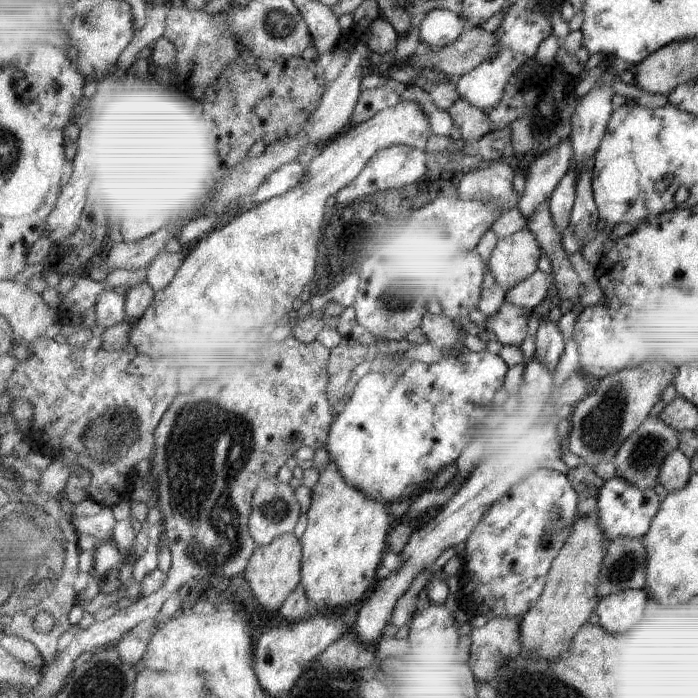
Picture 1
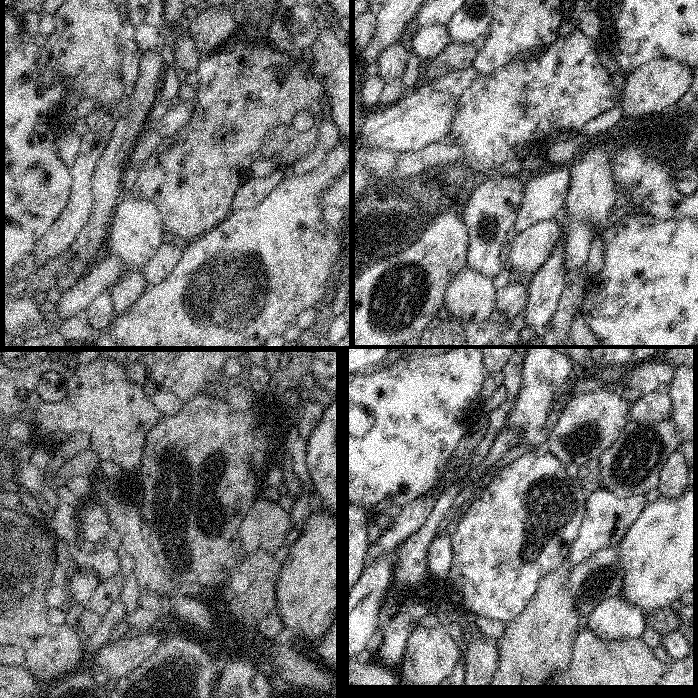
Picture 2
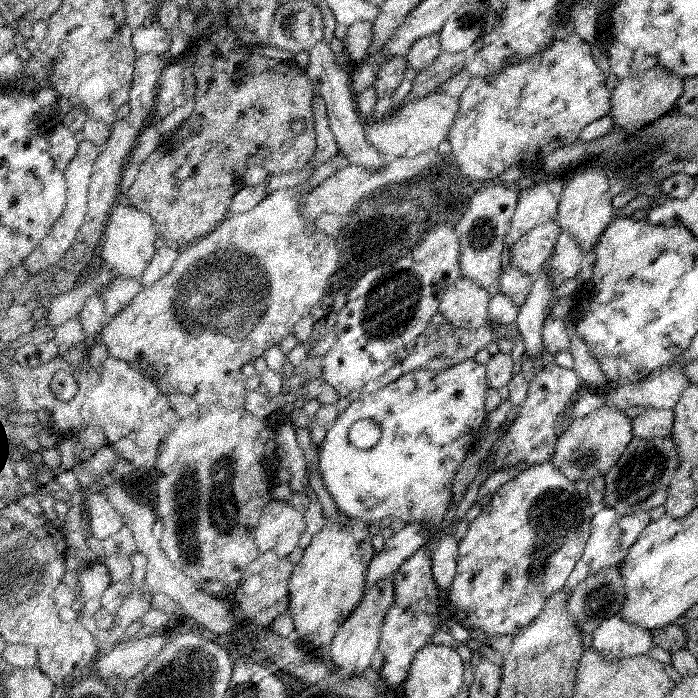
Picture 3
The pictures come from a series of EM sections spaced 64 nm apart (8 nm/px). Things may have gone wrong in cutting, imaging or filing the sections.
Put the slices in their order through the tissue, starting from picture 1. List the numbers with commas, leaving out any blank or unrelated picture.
1, 2, 3

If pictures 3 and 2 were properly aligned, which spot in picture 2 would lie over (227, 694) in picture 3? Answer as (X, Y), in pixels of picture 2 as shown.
(213, 696)

